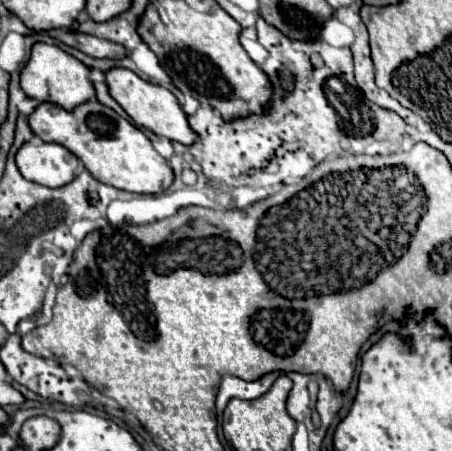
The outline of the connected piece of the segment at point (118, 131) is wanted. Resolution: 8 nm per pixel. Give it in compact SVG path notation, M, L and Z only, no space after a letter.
M97 100L85 102L73 112L49 102L39 104L29 116L29 126L43 142L55 142L71 150L99 182L113 188L135 194L161 194L173 182L169 162L153 148L151 140L129 120Z

